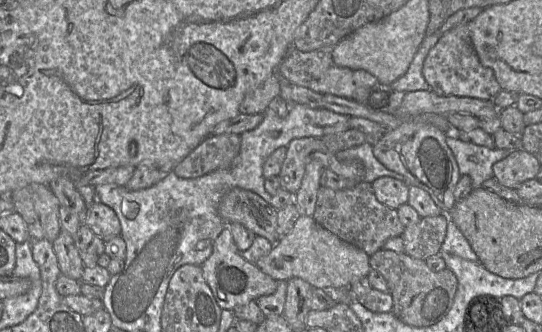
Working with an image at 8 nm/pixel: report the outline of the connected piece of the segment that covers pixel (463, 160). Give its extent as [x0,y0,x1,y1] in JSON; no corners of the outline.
[446,132,513,189]

